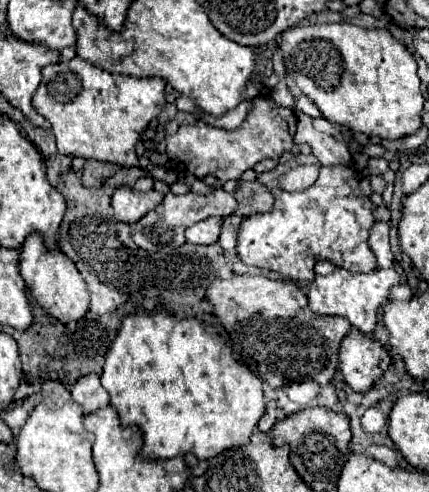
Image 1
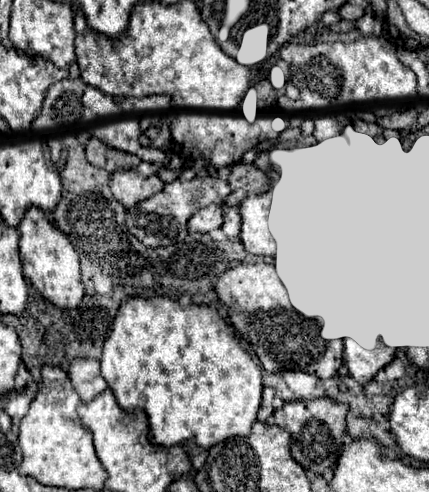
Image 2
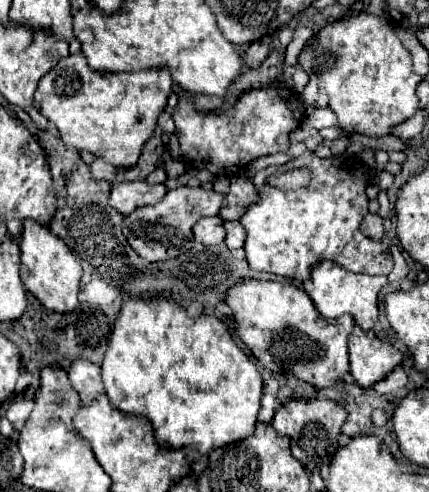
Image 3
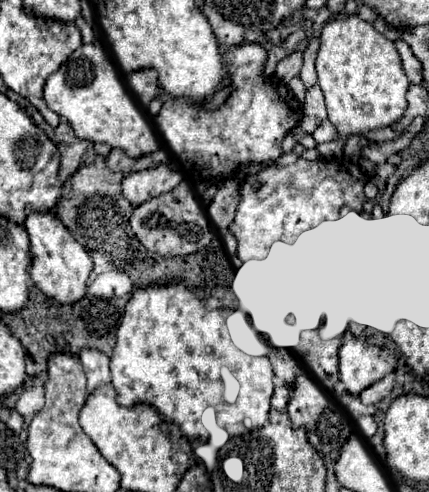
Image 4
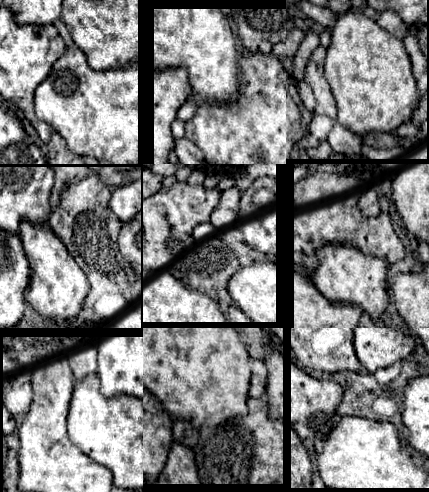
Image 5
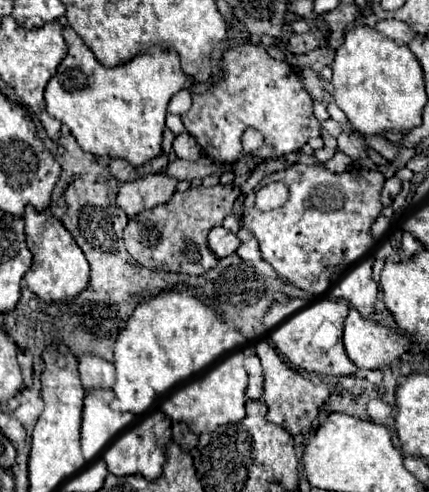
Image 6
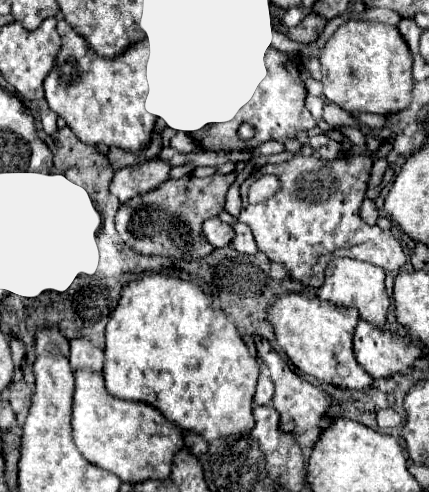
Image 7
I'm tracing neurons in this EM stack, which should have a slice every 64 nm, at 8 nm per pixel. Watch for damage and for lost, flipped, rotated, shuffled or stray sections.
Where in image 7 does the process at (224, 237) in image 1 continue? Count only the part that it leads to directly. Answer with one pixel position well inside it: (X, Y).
(244, 241)

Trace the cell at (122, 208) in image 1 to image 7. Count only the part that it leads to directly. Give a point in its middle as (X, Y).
(147, 177)

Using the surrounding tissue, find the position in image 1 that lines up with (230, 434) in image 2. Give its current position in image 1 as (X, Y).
(230, 441)

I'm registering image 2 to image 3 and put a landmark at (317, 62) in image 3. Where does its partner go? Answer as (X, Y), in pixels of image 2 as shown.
(318, 80)

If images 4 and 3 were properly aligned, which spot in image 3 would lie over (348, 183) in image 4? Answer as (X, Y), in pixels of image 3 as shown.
(353, 180)

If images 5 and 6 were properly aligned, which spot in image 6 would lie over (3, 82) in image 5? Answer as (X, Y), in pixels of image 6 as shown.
(11, 82)

